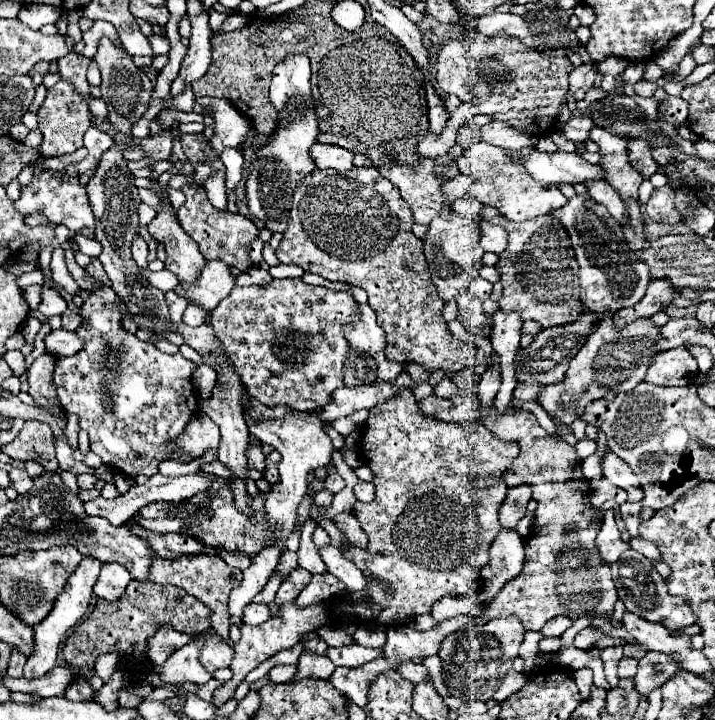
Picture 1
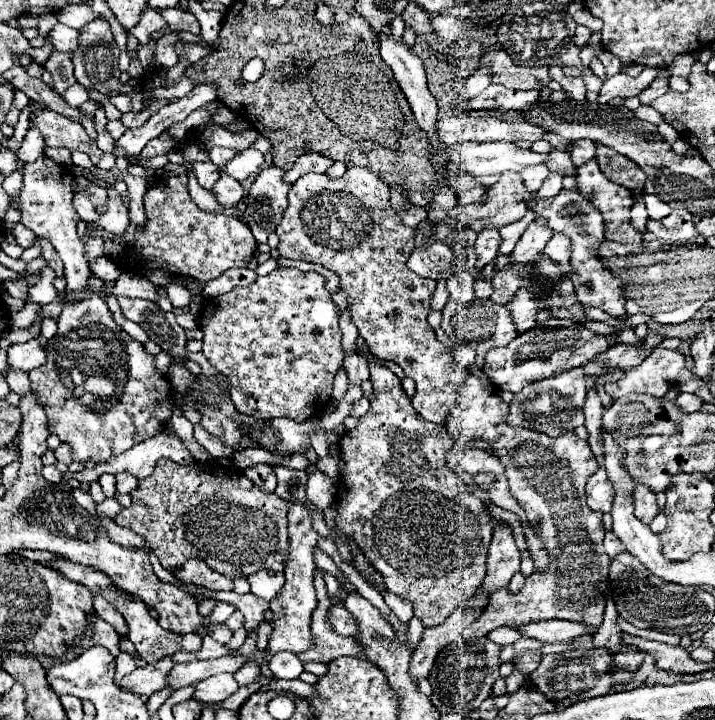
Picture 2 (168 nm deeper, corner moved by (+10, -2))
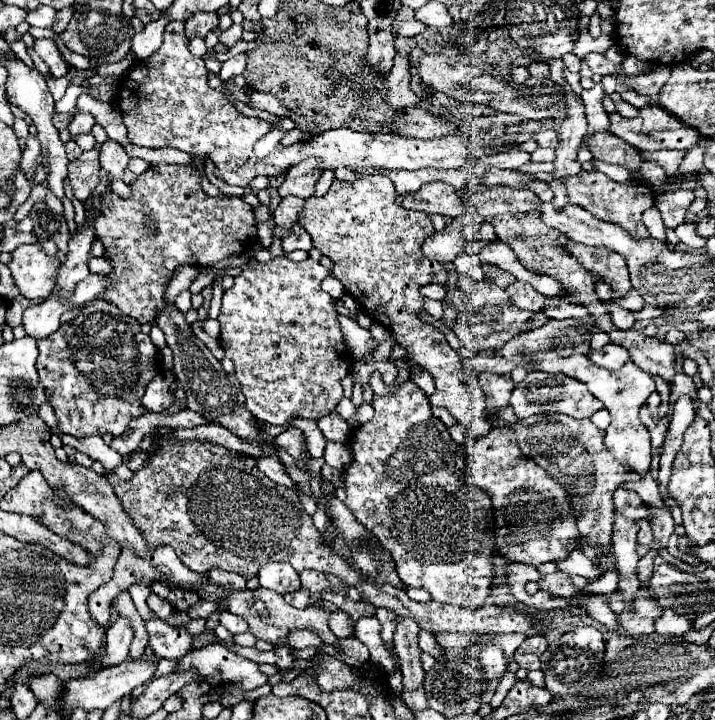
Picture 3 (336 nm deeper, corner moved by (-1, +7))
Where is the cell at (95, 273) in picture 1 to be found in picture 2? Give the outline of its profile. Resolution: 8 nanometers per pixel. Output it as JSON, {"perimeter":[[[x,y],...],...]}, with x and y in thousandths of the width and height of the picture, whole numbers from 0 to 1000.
{"perimeter":[[[140,356],[140,358],[131,358],[126,364],[126,378],[140,386],[143,392],[159,392],[165,383],[168,383],[168,372],[162,364]]]}

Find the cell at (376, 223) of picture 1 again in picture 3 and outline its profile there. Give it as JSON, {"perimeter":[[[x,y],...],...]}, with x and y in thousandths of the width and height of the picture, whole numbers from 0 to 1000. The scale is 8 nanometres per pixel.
{"perimeter":[[[510,243],[494,254],[466,249],[466,257],[457,265],[457,271],[432,274],[427,279],[429,285],[418,301],[418,313],[424,313],[429,318],[429,324],[435,326],[438,343],[446,346],[449,354],[457,354],[466,363],[469,385],[483,396],[483,404],[499,418],[505,432],[510,432],[524,449],[530,449],[541,460],[547,460],[552,465],[555,476],[569,482],[569,496],[606,521],[608,546],[600,551],[603,563],[617,563],[617,565],[628,568],[628,574],[636,579],[648,579],[653,571],[659,571],[659,565],[660,569],[667,569],[663,601],[667,607],[677,607],[678,604],[673,604],[673,601],[676,601],[678,590],[681,590],[683,601],[687,589],[677,576],[680,551],[670,540],[670,529],[662,521],[648,518],[648,507],[645,507],[648,499],[642,496],[642,490],[636,485],[628,482],[620,463],[603,451],[594,451],[583,440],[583,435],[592,429],[592,421],[589,421],[592,410],[586,407],[586,399],[597,396],[597,393],[611,393],[611,396],[625,393],[625,374],[611,363],[597,363],[589,349],[592,335],[600,326],[606,326],[603,301],[592,293],[572,293],[572,290],[558,288],[552,282],[552,271],[555,271],[552,257],[538,243]]]}

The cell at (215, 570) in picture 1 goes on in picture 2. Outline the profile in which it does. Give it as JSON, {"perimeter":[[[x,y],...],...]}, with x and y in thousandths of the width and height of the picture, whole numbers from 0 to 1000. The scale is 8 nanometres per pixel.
{"perimeter":[[[294,867],[291,869],[291,883],[297,883],[308,894],[316,894],[324,886],[324,878],[316,867]]]}

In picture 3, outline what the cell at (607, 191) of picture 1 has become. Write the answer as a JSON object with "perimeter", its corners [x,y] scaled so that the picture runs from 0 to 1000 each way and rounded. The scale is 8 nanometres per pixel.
{"perimeter":[[[757,182],[757,185],[748,185],[745,193],[751,196],[754,204],[771,204],[776,207],[782,201],[782,193],[779,193],[779,185],[776,182]]]}

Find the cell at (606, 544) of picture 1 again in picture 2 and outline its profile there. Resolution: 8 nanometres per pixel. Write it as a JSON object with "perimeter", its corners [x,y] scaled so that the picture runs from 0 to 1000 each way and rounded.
{"perimeter":[[[848,739],[848,747],[845,747],[845,764],[848,764],[848,769],[850,769],[853,775],[859,775],[859,772],[867,769],[867,767],[873,767],[873,758],[867,756],[867,750],[862,747],[859,739]]]}

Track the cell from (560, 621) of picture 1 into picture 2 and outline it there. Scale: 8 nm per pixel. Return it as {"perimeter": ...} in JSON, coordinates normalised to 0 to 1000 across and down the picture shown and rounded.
{"perimeter":[[[708,869],[698,871],[681,881],[683,886],[694,894],[708,896],[722,892],[731,885],[730,879]]]}

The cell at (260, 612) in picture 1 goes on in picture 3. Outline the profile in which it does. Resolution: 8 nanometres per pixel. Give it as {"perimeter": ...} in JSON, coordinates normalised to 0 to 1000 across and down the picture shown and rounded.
{"perimeter":[[[315,849],[315,851],[309,854],[309,868],[312,868],[315,874],[320,874],[326,882],[348,876],[348,868],[345,868],[345,863],[343,863],[340,857],[334,857],[334,854],[326,854],[326,851],[320,851],[320,849]]]}

